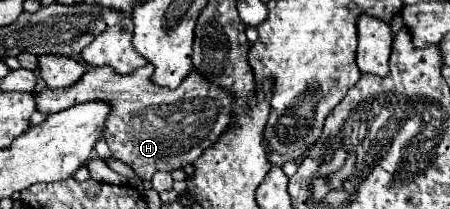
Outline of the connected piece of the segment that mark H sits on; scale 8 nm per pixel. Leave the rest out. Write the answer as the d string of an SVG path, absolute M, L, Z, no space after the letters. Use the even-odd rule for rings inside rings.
M146 65L146 67L140 67L140 69L132 71L130 75L116 75L112 71L112 67L98 67L98 69L92 67L82 75L82 79L78 79L78 83L74 83L70 87L62 87L62 89L44 87L40 93L34 93L36 111L52 115L52 113L64 111L64 109L68 109L70 105L76 105L76 103L90 103L90 101L108 103L110 105L110 115L108 115L106 125L104 125L104 139L106 139L112 155L116 159L120 159L122 163L130 165L140 179L152 179L152 175L156 171L174 171L174 169L180 169L186 163L192 163L194 159L198 159L202 155L204 149L214 145L216 139L228 127L230 111L232 111L232 99L234 99L230 91L226 91L222 87L214 87L214 83L210 85L196 71L192 71L176 89L156 87L150 81L152 71L154 71L154 67ZM210 87L212 87L212 99L206 99Z

